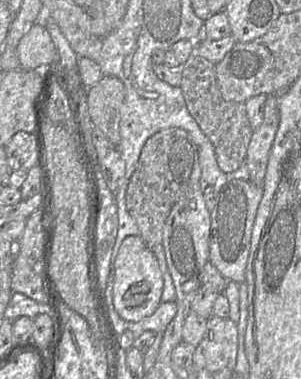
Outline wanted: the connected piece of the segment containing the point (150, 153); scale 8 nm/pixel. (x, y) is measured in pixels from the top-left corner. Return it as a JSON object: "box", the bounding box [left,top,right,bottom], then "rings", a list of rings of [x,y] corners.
{"box":[126,127,204,248],"rings":[[[177,127],[163,129],[145,142],[126,191],[126,207],[136,221],[140,237],[152,248],[163,245],[163,230],[173,205],[185,191],[204,189],[199,149],[190,134]]]}

